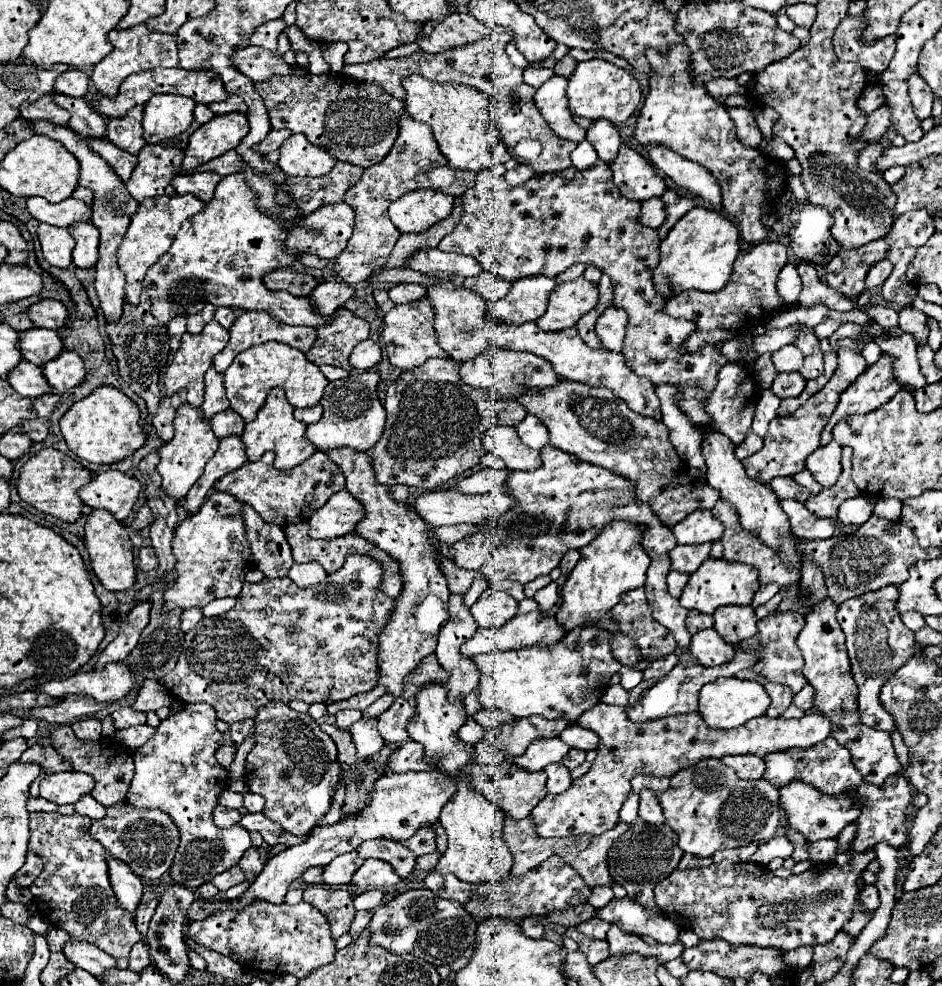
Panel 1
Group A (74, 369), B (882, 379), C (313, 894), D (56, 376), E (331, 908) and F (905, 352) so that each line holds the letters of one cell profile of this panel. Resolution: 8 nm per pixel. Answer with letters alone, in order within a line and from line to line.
A D
B
C E
F

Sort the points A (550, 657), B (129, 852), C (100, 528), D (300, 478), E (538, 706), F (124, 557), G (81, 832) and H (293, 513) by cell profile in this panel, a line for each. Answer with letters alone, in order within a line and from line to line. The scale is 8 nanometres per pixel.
A E
B
C F
D H
G

